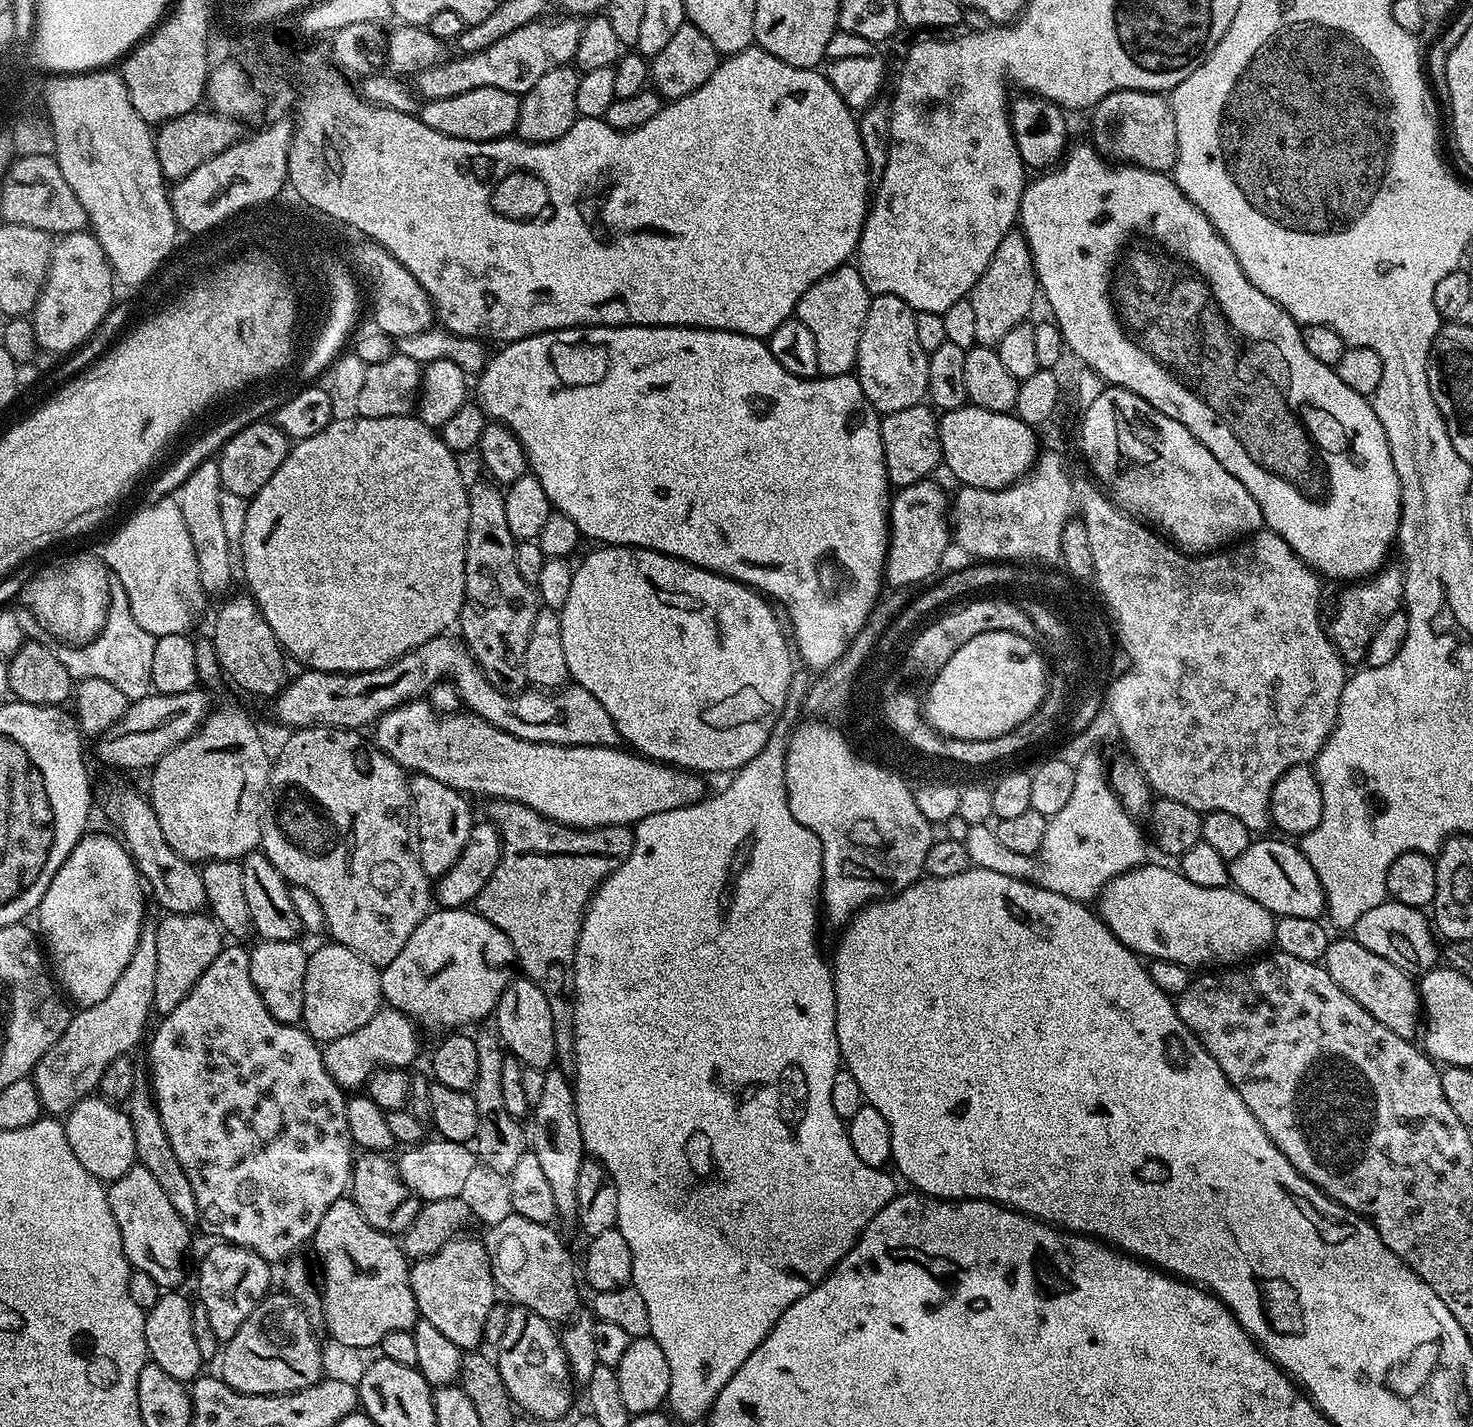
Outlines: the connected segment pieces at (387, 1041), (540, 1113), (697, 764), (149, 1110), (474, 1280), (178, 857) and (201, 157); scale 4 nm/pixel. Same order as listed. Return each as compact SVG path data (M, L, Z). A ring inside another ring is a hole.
M382 1006L374 1014L374 1018L370 1018L366 1026L358 1026L354 1034L334 1038L323 1045L324 1065L330 1078L339 1088L360 1090L367 1085L377 1068L411 1069L411 1064L415 1062L416 1055L420 1052L419 1034L421 1035L418 1025L411 1016L397 1008Z
M558 1070L544 1072L542 1078L542 1094L538 1102L531 1105L530 1150L534 1158L538 1158L542 1170L550 1182L550 1190L554 1193L554 1206L557 1217L566 1223L575 1225L578 1214L578 1166L586 1159L582 1130L578 1126L578 1110L574 1084L569 1077Z
M600 546L597 549L597 552L590 553L580 565L575 565L566 606L558 610L562 622L562 651L566 654L569 677L581 688L590 690L590 694L594 694L598 702L602 702L606 714L610 714L616 731L620 734L621 741L635 749L639 755L661 764L671 764L701 774L732 774L744 769L747 764L752 763L754 757L769 747L768 739L772 736L772 727L781 722L783 717L783 706L786 704L794 671L794 652L790 647L789 637L784 636L782 630L778 630L778 618L774 618L772 604L756 589L740 584L729 576L720 576L716 572L649 548Z
M136 1083L126 1101L126 1111L130 1126L134 1130L134 1146L139 1167L154 1174L158 1186L162 1186L166 1198L170 1198L174 1210L178 1210L178 1214L187 1224L195 1225L200 1220L200 1211L198 1202L194 1202L194 1189L190 1187L190 1178L186 1178L186 1170L182 1170L178 1158L174 1155L174 1146L170 1146L170 1138L166 1138L166 1130L162 1130L162 1118L158 1114L147 1083Z
M457 1234L432 1256L415 1261L408 1273L417 1313L431 1322L441 1334L446 1334L454 1346L462 1350L481 1347L486 1326L486 1314L497 1303L498 1289L492 1279L492 1267L483 1239Z
M128 788L122 792L110 793L104 808L108 811L113 826L117 828L115 831L122 837L124 847L132 856L151 899L153 896L164 907L165 913L199 913L206 905L206 890L202 890L200 868L193 861L182 858L182 854L175 852L170 842L162 838L162 825L158 822L158 814L154 814L151 799L145 793L143 796Z
M210 110L204 111L187 112L159 125L154 136L155 150L158 154L159 168L167 181L181 180L186 174L196 170L202 162L217 156L243 137L244 130L235 117Z

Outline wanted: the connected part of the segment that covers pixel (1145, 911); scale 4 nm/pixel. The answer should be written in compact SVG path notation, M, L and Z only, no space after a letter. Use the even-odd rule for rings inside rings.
M1151 862L1115 876L1101 890L1099 904L1100 919L1131 952L1152 960L1178 962L1189 970L1239 965L1271 949L1276 939L1277 917L1266 906L1258 906L1254 898L1246 898L1231 886L1197 886L1175 867L1163 868Z

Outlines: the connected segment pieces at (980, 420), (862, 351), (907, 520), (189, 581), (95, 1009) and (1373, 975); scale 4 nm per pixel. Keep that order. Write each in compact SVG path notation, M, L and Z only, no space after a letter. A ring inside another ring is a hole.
M971 406L944 412L938 420L943 467L948 467L953 478L961 480L959 483L969 488L1009 488L1011 484L1021 480L1036 463L1036 432L1033 425L1022 422L1012 412L991 412Z
M872 296L866 310L866 322L862 326L862 338L858 338L858 358L854 375L859 380L868 401L876 411L887 414L894 410L906 410L906 406L921 403L928 395L928 357L922 350L914 327L916 313L897 296Z
M932 478L919 480L899 489L891 497L888 559L884 562L884 579L889 585L892 584L893 589L904 590L909 587L907 584L923 585L931 581L941 571L940 559L948 544L950 548L950 524L946 519L950 496L934 481Z
M160 498L157 504L152 504L149 508L144 508L141 512L136 512L112 537L108 540L108 545L102 549L102 557L108 565L108 569L113 577L116 577L122 582L122 590L125 592L125 598L130 606L130 616L134 618L134 622L138 622L138 626L142 630L146 630L150 635L165 636L166 634L188 634L193 630L192 627L199 622L204 616L204 599L206 593L202 582L198 578L198 558L194 558L194 545L190 542L190 533L186 530L186 522L182 522L182 510L177 506L175 499Z
M144 926L134 948L130 962L110 989L110 994L94 1005L81 1007L69 1019L66 1030L30 1073L36 1085L41 1109L49 1117L60 1118L72 1111L80 1100L99 1089L102 1073L114 1058L129 1055L132 1047L143 1041L148 1015L153 1015L154 978L158 978L158 938L155 927ZM144 1036L144 1037L143 1037Z
M1353 938L1333 939L1322 963L1330 978L1334 978L1334 982L1338 982L1338 986L1342 986L1342 990L1346 990L1346 994L1358 1002L1358 1006L1374 1014L1374 1018L1378 1018L1386 1030L1394 1030L1394 1034L1407 1040L1412 1040L1415 1032L1417 1035L1422 1009L1417 981L1409 973L1394 966L1393 962L1372 954Z

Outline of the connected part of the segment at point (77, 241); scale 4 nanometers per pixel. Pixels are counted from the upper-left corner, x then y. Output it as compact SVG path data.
M91 231L61 235L52 249L44 289L30 313L37 345L43 351L72 354L87 344L114 307L112 284L112 267Z

